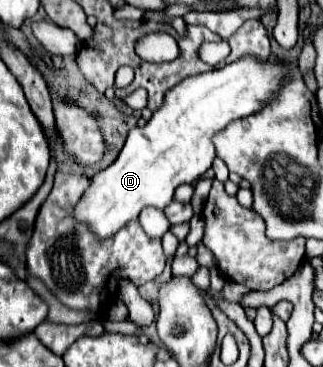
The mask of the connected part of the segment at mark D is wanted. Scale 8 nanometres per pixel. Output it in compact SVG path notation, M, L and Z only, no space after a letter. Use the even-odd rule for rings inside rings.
M243 57L237 59L221 69L213 69L201 75L185 77L185 81L177 83L169 93L165 93L165 101L161 103L161 109L153 113L153 117L147 121L145 127L131 129L127 135L127 141L117 157L115 163L111 163L107 169L99 171L91 179L91 187L83 193L81 201L77 203L73 215L75 219L89 225L89 229L99 237L107 239L113 233L117 233L121 227L125 227L127 221L137 219L143 207L157 207L165 209L173 201L173 193L183 183L197 181L213 163L215 159L215 147L213 147L213 135L229 125L231 121L239 117L247 117L263 109L291 79L291 61L283 59L267 59L261 61L259 57Z

